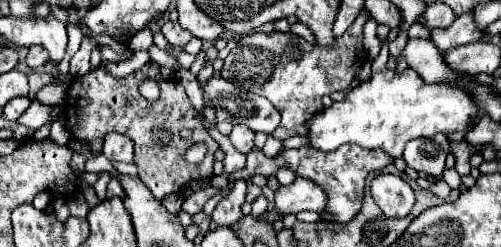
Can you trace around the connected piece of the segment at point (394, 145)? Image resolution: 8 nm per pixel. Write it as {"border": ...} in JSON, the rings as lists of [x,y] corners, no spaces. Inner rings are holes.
{"border":[[[383,40],[379,56],[373,60],[371,80],[349,90],[343,102],[333,102],[333,106],[309,120],[309,140],[313,148],[329,152],[353,142],[363,148],[383,148],[393,158],[399,158],[409,140],[439,132],[461,132],[481,118],[483,112],[469,96],[469,88],[461,88],[459,84],[425,84],[411,68],[403,72],[387,70],[387,52],[389,40]]]}

